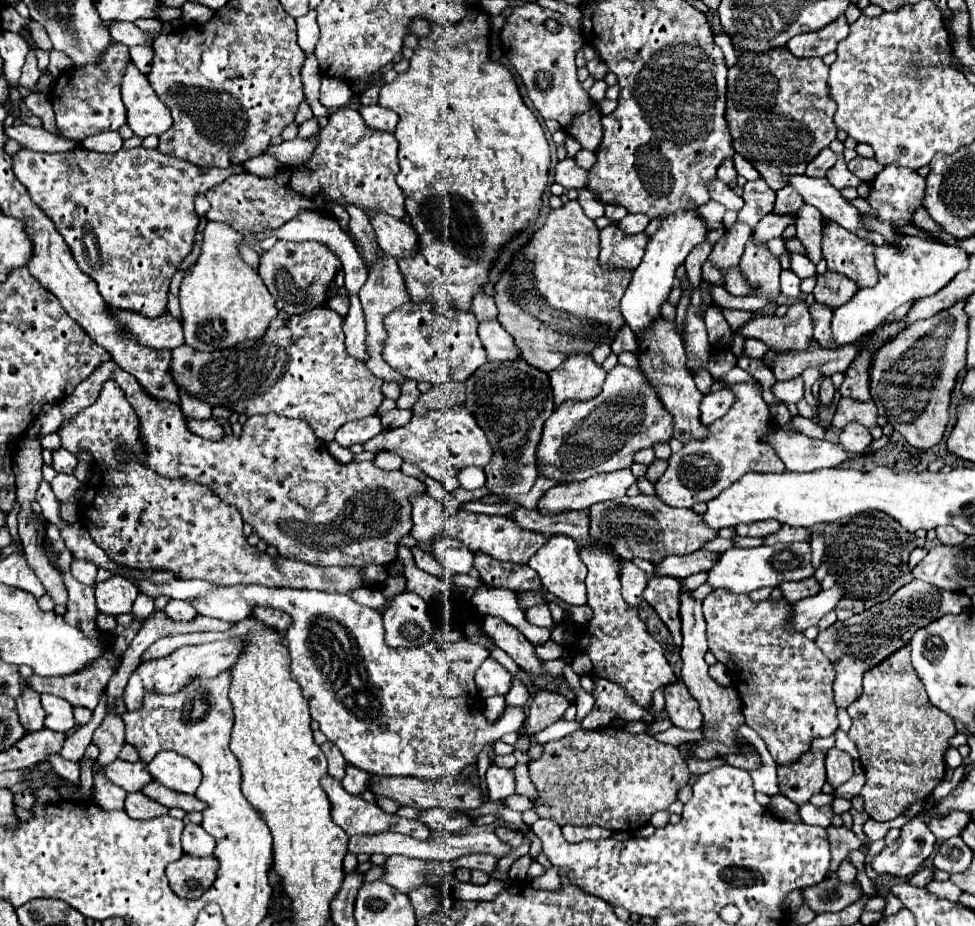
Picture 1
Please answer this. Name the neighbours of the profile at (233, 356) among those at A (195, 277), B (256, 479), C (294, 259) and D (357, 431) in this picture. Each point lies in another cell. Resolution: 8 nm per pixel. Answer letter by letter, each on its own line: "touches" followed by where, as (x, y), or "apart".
A: touches (234, 345)
B: touches (293, 417)
C: touches (301, 312)
D: touches (350, 421)

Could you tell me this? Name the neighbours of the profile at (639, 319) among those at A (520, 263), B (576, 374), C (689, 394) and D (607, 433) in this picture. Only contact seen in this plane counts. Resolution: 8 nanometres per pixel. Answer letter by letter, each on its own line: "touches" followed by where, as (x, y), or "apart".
A: touches (621, 298)
B: apart
C: touches (651, 325)
D: apart

